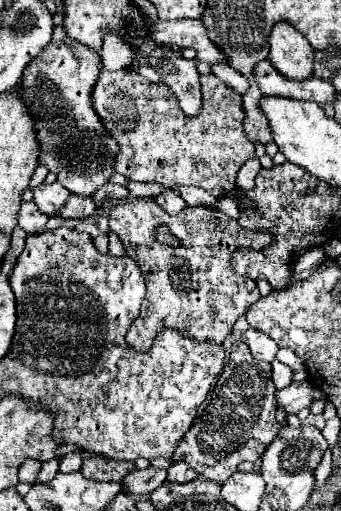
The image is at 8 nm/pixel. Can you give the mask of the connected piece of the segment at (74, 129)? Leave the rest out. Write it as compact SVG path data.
M55 27L51 43L25 67L21 89L19 89L35 121L37 141L41 145L39 163L43 163L49 171L55 171L57 181L65 185L65 189L69 189L73 195L83 195L83 197L93 195L97 187L109 181L109 177L113 175L113 159L119 149L117 141L103 129L101 119L91 107L91 91L99 77L99 71L101 71L99 55L93 53L93 49L89 49L87 45L73 41L65 33L65 27Z

